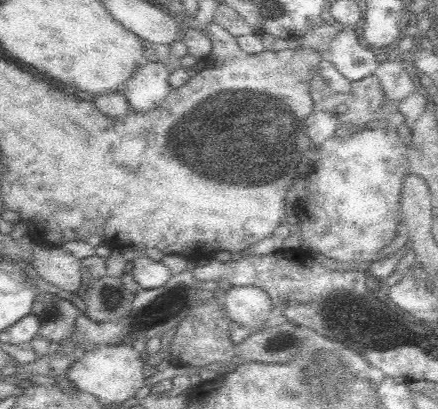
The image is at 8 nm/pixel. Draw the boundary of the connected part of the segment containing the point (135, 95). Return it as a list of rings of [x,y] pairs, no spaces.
[[[146,62],[144,66],[140,66],[124,88],[130,110],[134,114],[148,114],[152,110],[158,110],[166,94],[174,90],[170,86],[172,72],[174,66],[162,62]]]

